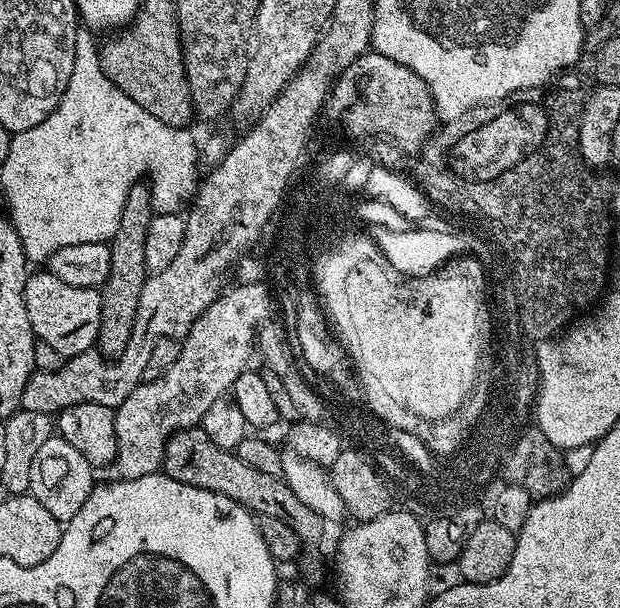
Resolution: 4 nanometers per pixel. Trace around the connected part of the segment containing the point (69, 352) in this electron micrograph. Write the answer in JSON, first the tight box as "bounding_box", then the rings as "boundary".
{"bounding_box":[25,272,101,359],"boundary":[[[48,272],[30,273],[25,285],[25,303],[27,304],[27,320],[31,320],[31,328],[37,341],[55,348],[65,359],[71,359],[79,352],[94,349],[99,332],[99,316],[101,315],[101,291],[91,287],[79,288],[75,284],[67,284],[59,280],[59,276]]]}

